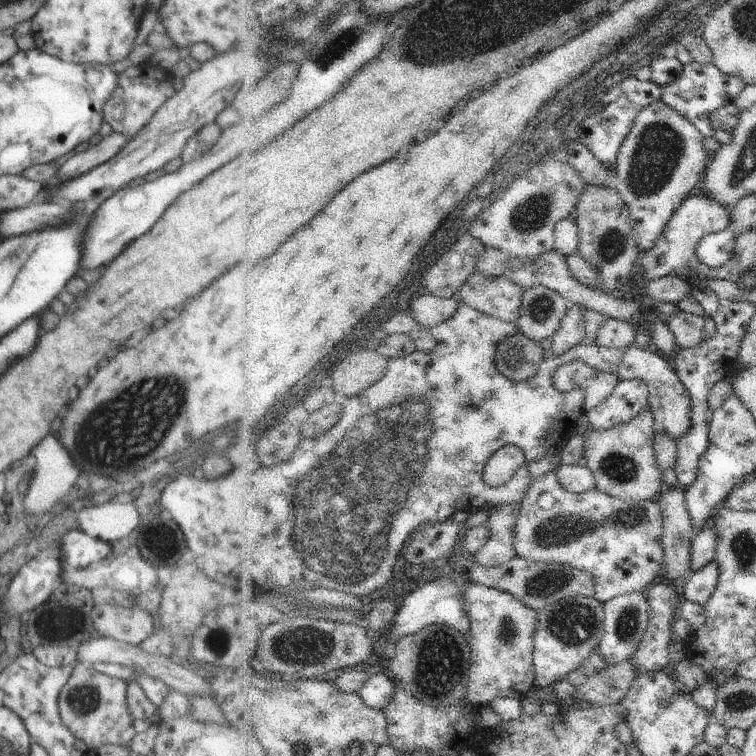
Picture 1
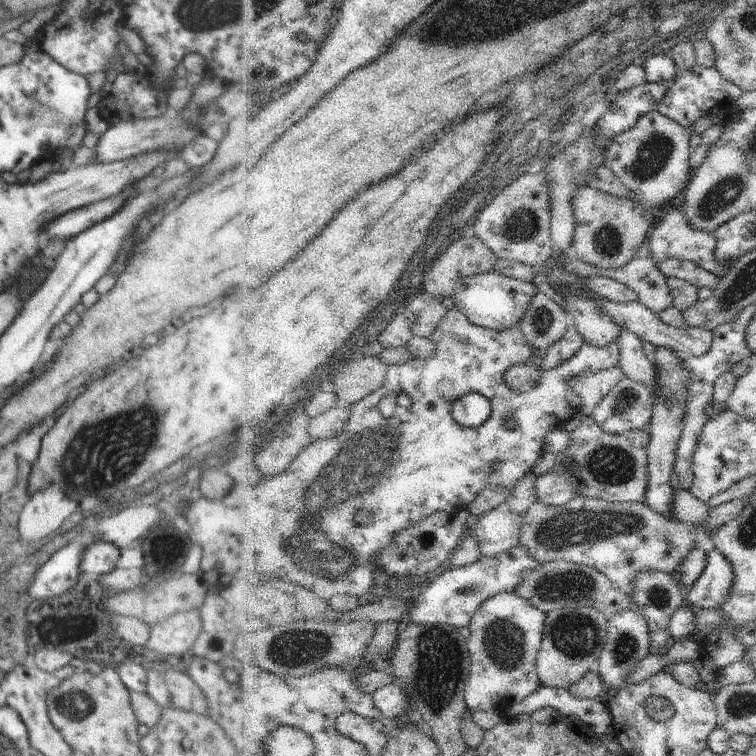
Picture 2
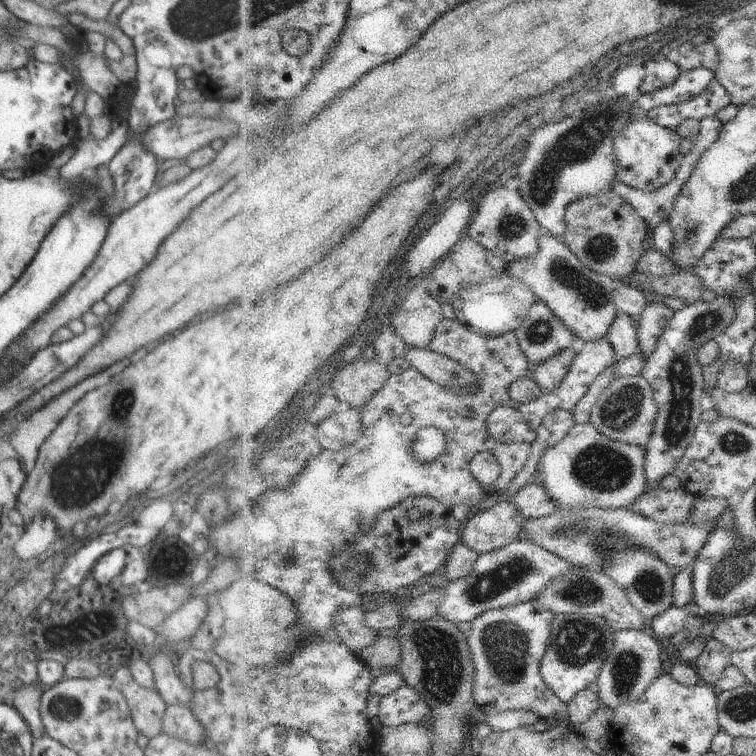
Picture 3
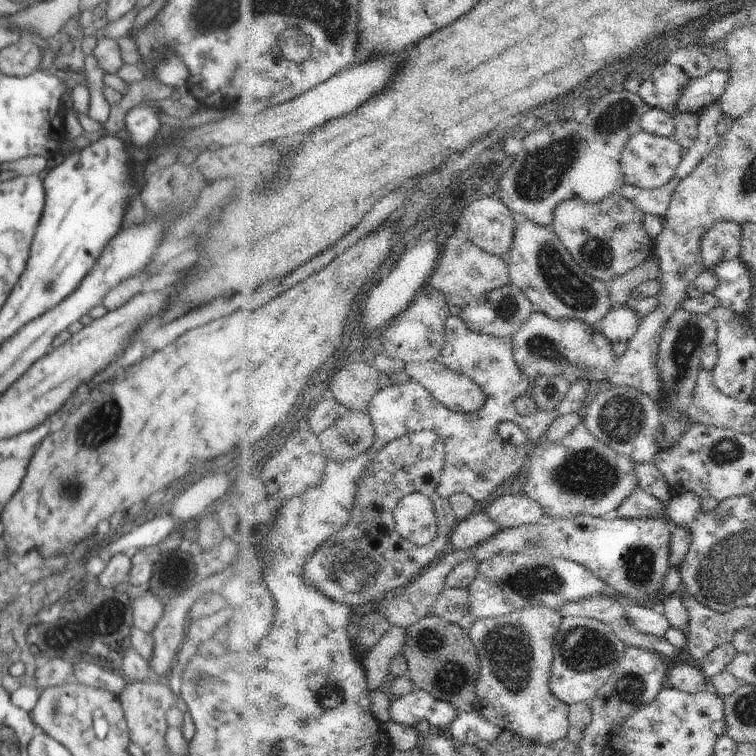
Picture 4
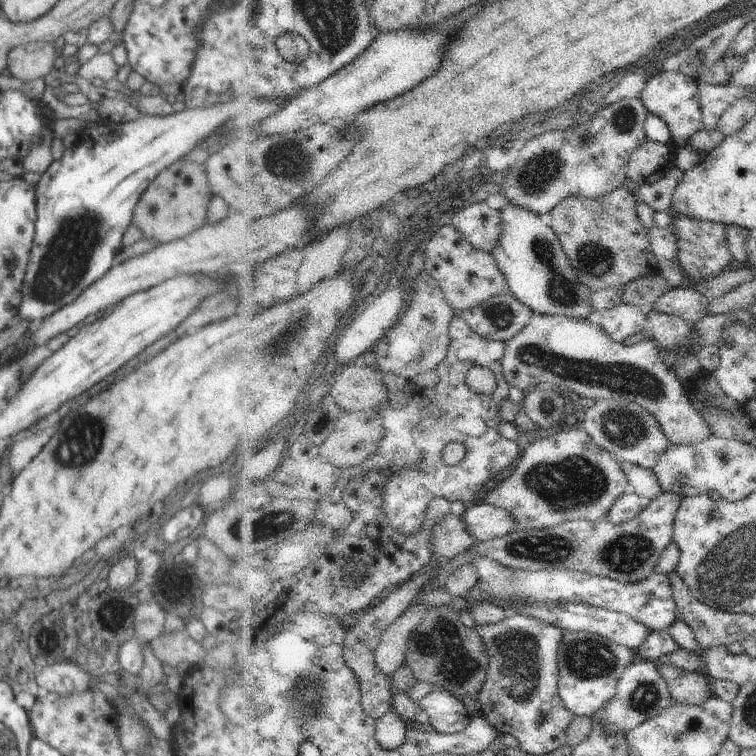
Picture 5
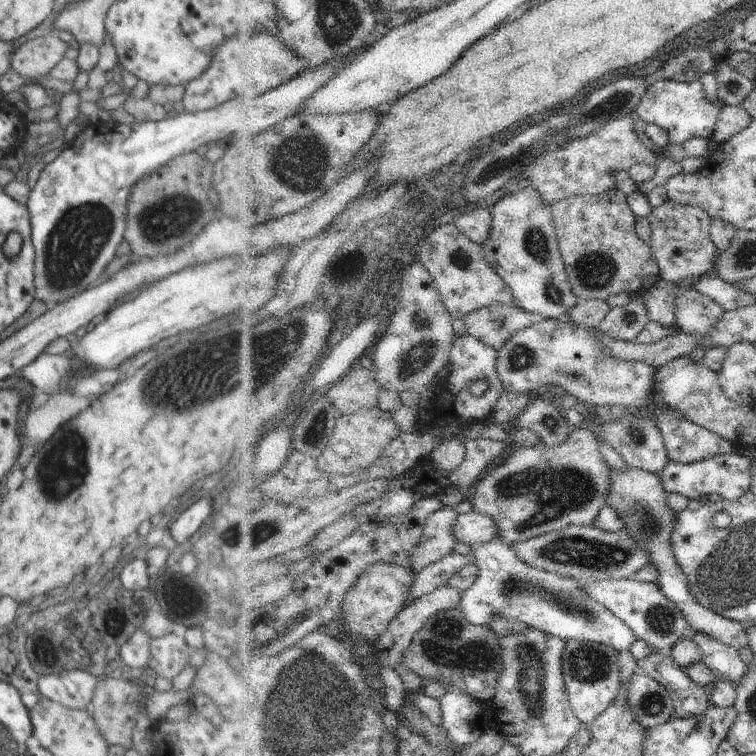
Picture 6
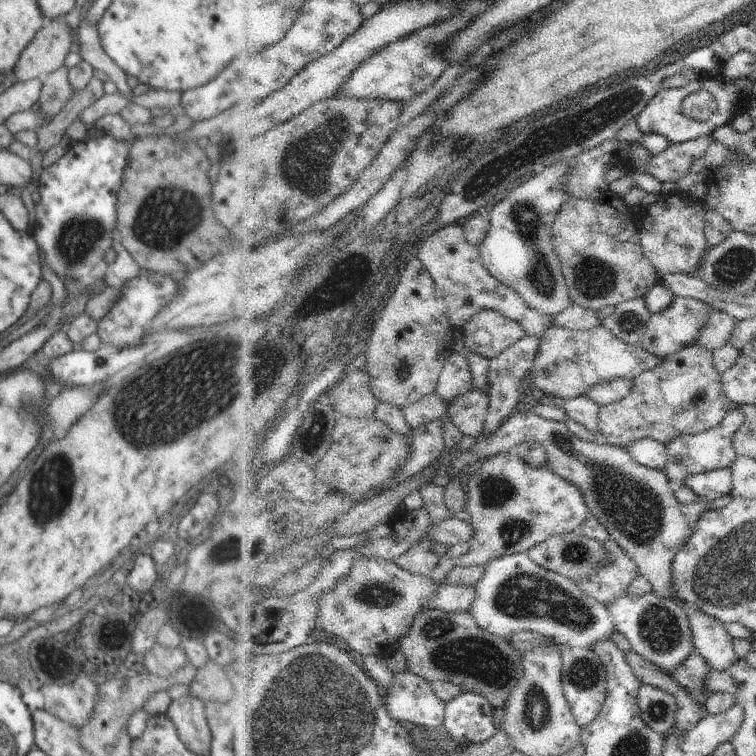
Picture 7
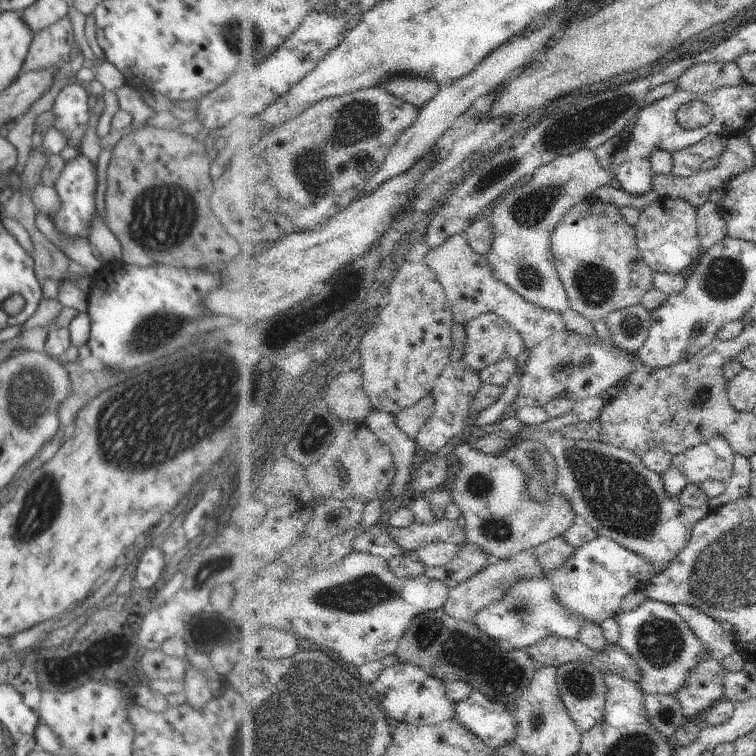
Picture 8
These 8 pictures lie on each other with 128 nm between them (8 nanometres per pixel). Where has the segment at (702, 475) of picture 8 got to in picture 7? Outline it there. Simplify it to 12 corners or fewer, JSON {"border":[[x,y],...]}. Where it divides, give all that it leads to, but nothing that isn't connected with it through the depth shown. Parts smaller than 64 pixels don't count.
{"border":[[744,415],[668,442],[676,492],[688,477],[725,469]]}

